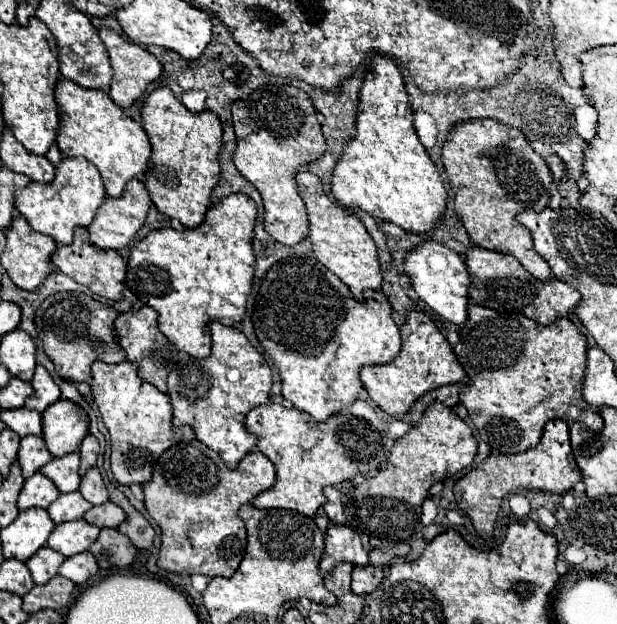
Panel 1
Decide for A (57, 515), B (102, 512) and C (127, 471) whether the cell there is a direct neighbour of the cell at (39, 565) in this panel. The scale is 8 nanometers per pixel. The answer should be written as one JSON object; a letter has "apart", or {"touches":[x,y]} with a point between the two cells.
{"A":"apart","B":"apart","C":"apart"}

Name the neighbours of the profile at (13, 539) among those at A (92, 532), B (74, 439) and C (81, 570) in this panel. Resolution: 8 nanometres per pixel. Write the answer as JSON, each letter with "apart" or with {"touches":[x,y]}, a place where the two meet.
{"A":{"touches":[49,534]},"B":"apart","C":"apart"}

